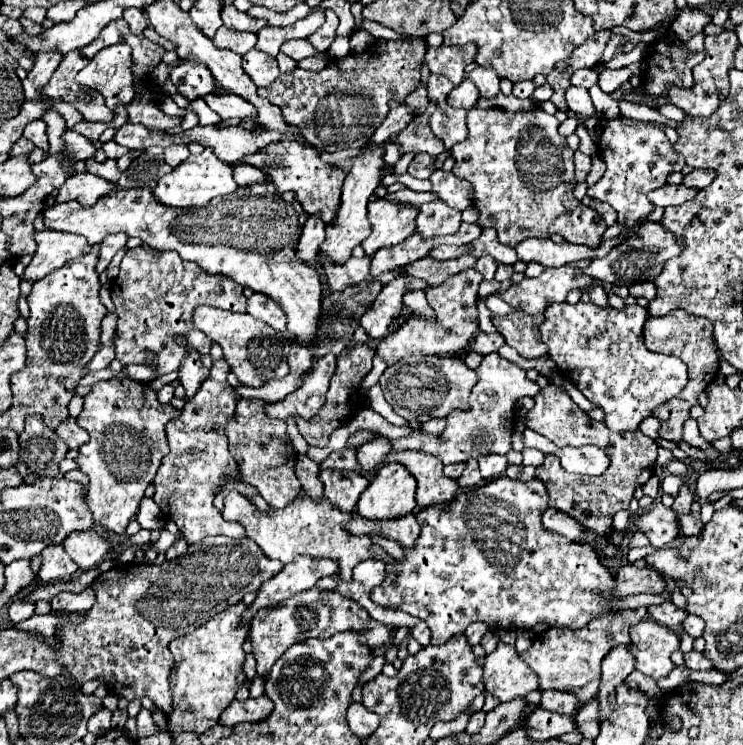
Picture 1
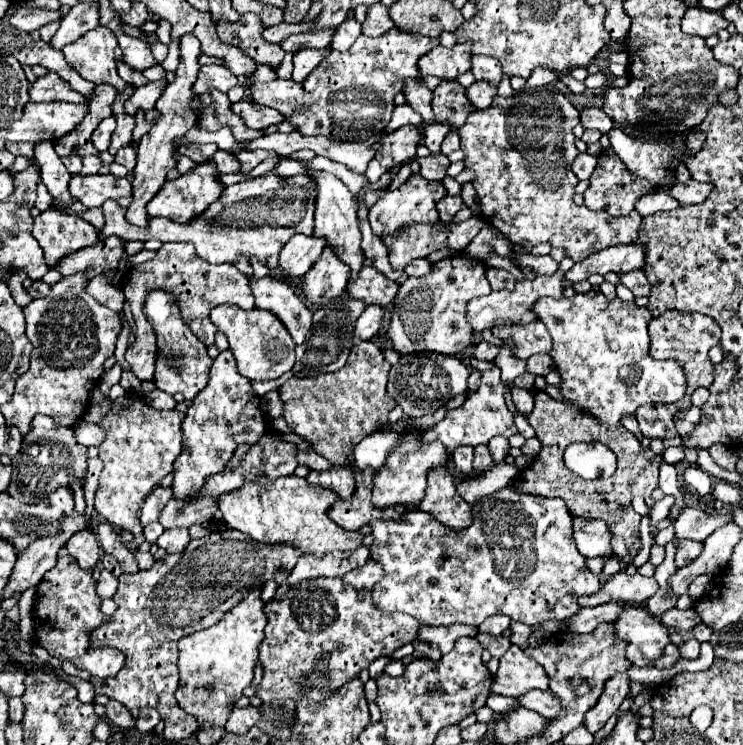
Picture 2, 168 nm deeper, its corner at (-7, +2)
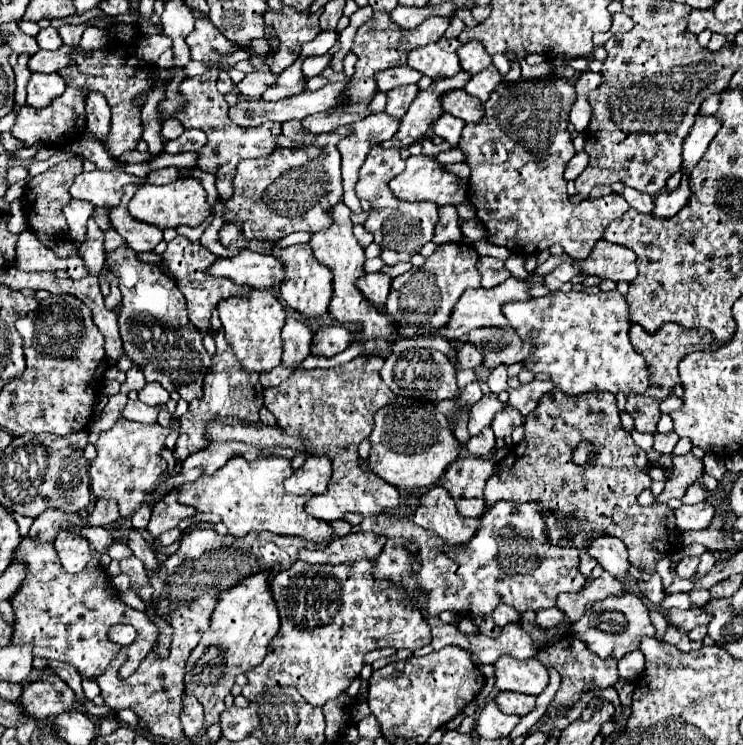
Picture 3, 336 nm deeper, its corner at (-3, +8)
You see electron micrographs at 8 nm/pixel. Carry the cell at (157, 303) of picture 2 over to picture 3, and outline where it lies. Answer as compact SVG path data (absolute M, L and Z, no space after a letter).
M118 248L106 262L120 278L122 310L118 314L118 324L126 356L142 368L148 382L158 382L168 392L178 392L186 402L200 398L202 382L210 368L210 354L202 346L204 334L186 324L190 320L176 282L156 266L140 262L130 248Z

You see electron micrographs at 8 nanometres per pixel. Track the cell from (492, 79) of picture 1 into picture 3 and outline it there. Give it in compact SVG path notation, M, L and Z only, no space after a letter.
M476 40L460 46L458 48L458 58L460 58L462 70L466 70L468 74L478 74L478 72L482 72L484 68L488 68L492 64L492 56Z

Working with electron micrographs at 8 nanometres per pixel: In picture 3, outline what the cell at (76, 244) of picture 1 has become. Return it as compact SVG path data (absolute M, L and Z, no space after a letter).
M72 200L64 206L64 216L68 222L68 232L60 236L60 240L68 240L74 244L82 244L86 236L86 222L92 216L94 206L84 200Z

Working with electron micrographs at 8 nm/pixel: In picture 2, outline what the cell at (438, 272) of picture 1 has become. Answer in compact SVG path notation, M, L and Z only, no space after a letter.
M420 258L420 260L416 260L416 262L410 262L410 264L404 268L404 272L406 272L408 276L424 276L424 274L428 274L432 268L434 268L434 266L432 266L426 258Z

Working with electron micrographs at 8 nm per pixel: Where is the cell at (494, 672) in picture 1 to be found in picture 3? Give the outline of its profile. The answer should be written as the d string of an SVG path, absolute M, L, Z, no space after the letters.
M508 654L496 660L496 688L512 690L522 694L538 696L548 686L548 670L538 662L538 658L516 660Z

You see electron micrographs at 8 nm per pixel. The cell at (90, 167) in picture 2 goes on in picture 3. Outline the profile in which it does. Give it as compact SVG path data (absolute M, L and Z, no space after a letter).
M70 158L66 162L56 164L54 168L50 168L44 174L38 174L34 178L28 178L28 186L26 186L26 202L24 204L24 212L28 216L28 226L32 232L38 234L38 238L56 252L56 256L68 256L68 252L76 252L76 244L50 244L48 240L54 236L60 236L64 232L64 214L62 208L72 200L72 196L68 194L68 188L72 186L72 180L82 172L82 162L78 158Z

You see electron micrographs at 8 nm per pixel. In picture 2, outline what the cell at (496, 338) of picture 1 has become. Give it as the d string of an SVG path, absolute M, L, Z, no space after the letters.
M478 342L476 344L476 348L474 348L474 358L478 358L478 360L484 360L484 362L492 362L494 358L496 358L496 354L498 354L498 346L492 346L492 344L488 344L488 342Z

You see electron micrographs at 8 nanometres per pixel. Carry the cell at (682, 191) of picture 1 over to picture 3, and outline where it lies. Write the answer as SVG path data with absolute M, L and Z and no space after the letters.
M626 188L626 190L622 192L622 196L624 196L624 200L626 200L634 210L638 210L638 212L652 212L652 210L654 210L654 200L652 200L652 196L648 196L648 194L640 192L640 190Z

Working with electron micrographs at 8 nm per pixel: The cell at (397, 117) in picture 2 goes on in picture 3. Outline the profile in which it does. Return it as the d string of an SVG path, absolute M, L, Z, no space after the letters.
M408 84L408 86L400 86L400 88L390 90L388 92L388 104L386 104L384 112L388 116L402 118L408 112L408 108L410 108L412 100L416 98L416 94L418 94L418 86L416 84Z

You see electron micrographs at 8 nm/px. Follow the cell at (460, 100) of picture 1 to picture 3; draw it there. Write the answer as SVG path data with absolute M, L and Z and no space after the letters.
M488 66L486 70L474 74L474 76L468 80L468 84L466 84L464 90L466 90L470 96L476 96L480 102L486 102L486 100L490 98L492 90L494 90L500 82L502 82L502 76L498 74L498 70L496 70L494 66Z

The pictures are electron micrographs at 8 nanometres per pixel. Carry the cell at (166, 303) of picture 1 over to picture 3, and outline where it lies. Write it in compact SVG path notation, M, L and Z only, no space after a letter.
M176 236L172 242L168 242L168 248L162 254L160 264L170 276L174 276L180 292L186 298L186 306L188 306L188 318L190 322L196 326L196 330L200 330L202 334L208 332L210 328L210 316L212 310L216 308L218 300L230 298L230 296L248 296L252 292L252 288L248 284L236 284L230 278L224 276L210 276L208 268L218 260L216 254L212 254L210 250L206 250L200 242L190 242L184 236Z

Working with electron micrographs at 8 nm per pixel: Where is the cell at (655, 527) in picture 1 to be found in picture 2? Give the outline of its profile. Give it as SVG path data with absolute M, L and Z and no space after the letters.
M682 540L680 546L678 546L678 552L676 552L676 566L682 568L682 566L688 566L688 562L692 562L692 558L700 556L700 550L704 546L694 542L694 540Z

